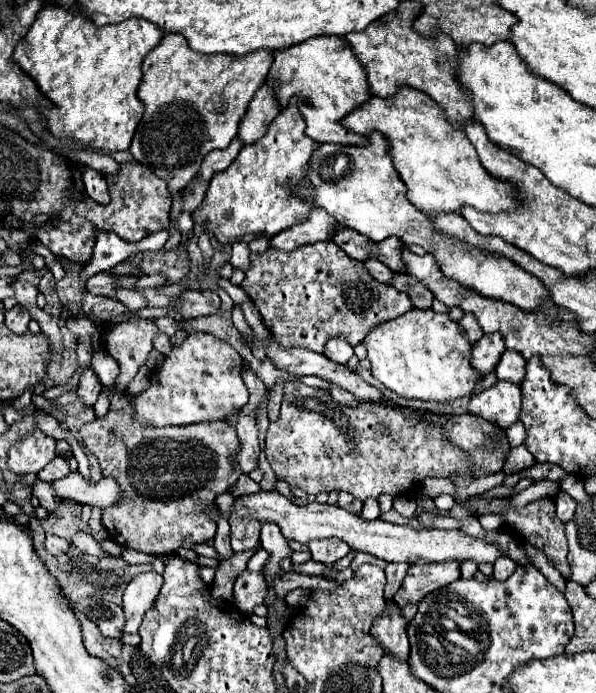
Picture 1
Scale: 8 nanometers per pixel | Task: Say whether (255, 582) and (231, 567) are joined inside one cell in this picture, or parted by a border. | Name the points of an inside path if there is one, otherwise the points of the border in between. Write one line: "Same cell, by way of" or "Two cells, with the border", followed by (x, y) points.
Two cells, with the border (232, 602), (233, 587), (235, 581), (237, 580), (237, 577), (246, 569)

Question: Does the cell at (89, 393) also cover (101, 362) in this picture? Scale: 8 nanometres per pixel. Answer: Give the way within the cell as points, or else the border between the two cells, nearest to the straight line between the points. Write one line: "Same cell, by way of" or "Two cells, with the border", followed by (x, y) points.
Two cells, with the border (91, 367), (94, 369), (94, 372), (96, 372), (96, 376), (98, 376), (100, 382), (102, 382), (102, 384), (105, 387)

